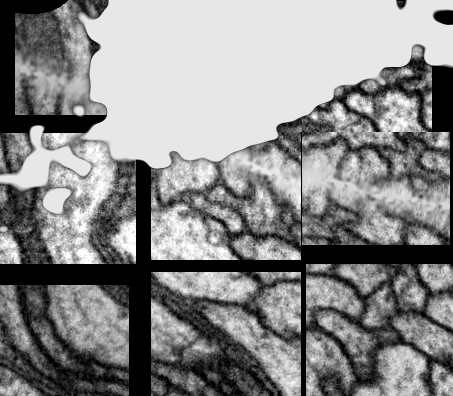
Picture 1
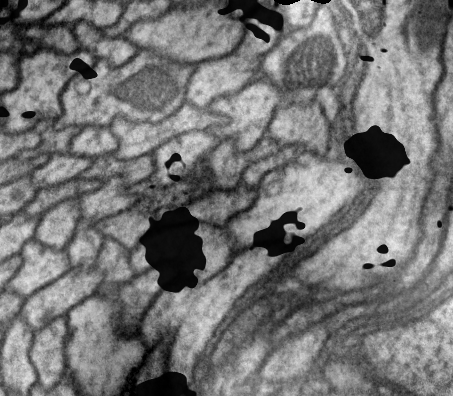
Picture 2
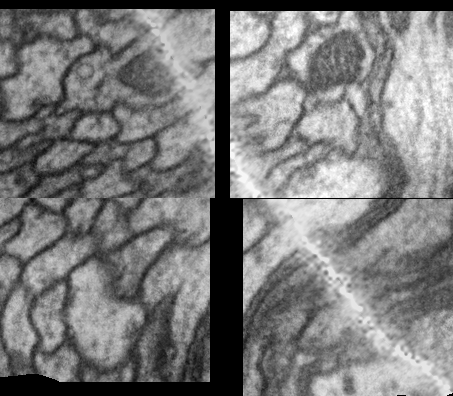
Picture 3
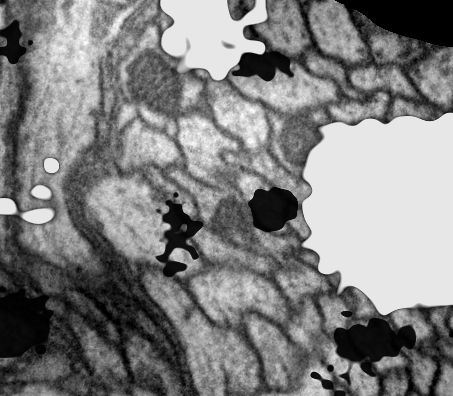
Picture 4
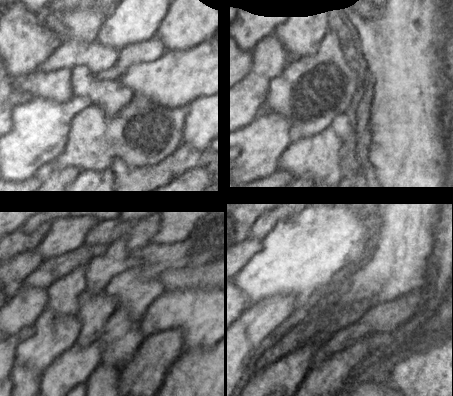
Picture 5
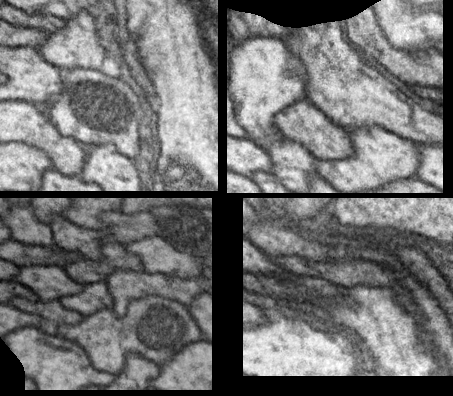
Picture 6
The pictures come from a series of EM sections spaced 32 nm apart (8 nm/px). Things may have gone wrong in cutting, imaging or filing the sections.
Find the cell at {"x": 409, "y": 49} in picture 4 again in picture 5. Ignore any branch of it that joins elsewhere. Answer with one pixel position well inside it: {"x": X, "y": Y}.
{"x": 81, "y": 26}

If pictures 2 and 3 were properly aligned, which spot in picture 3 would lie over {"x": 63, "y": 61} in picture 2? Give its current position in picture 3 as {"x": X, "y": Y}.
{"x": 65, "y": 46}

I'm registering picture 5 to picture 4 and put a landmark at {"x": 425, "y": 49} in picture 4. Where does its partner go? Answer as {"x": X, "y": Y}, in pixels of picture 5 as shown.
{"x": 47, "y": 17}

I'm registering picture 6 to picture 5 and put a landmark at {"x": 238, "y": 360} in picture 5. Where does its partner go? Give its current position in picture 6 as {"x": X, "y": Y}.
{"x": 394, "y": 99}

